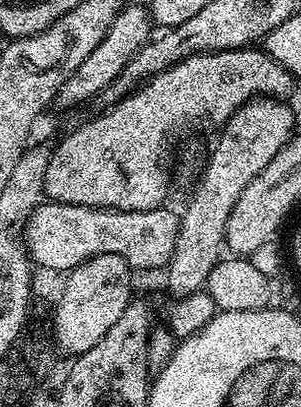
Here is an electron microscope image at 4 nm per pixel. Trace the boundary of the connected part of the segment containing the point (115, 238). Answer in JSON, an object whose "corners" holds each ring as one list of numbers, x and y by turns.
{"corners":[[43,201,26,219,24,224,24,244,31,260,33,260,39,268,40,266,47,267,50,271,62,271,61,273,69,273,73,271,75,267,79,267,84,261,88,261,97,255,115,255,116,257,120,257,135,272,154,271,157,267,159,267,159,269,165,268,167,264,169,264,172,253,176,249,176,235,178,233,178,220,180,215,177,210,175,212,169,211,168,208,169,206,163,205,156,209,152,209,151,211,114,211,110,207,81,207,80,205,72,205,71,203]]}

